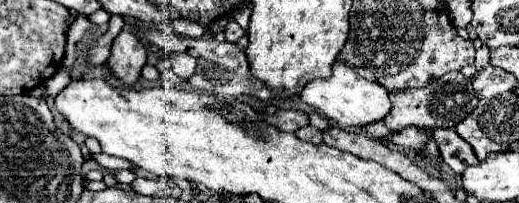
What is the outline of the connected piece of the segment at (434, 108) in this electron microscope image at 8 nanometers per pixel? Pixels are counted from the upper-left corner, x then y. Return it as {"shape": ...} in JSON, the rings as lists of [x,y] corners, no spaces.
{"shape":[[[451,71],[443,77],[439,77],[439,81],[423,87],[423,89],[403,89],[399,91],[391,91],[389,99],[393,103],[389,115],[383,119],[383,123],[391,129],[391,131],[399,131],[403,127],[415,125],[415,127],[455,127],[463,117],[467,117],[475,105],[477,105],[477,97],[473,93],[471,81],[461,73],[461,71]]]}

